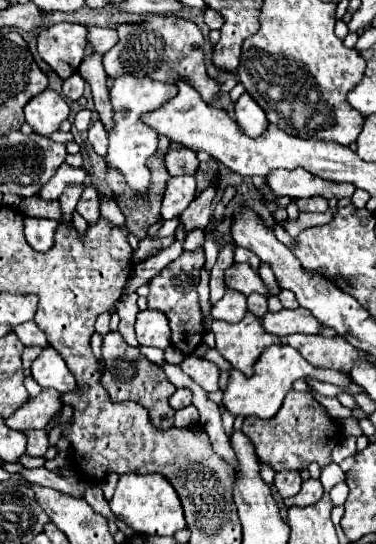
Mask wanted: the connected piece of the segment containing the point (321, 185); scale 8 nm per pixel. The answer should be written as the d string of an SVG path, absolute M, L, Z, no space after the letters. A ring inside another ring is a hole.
M295 168L295 170L273 170L273 174L267 176L267 182L275 196L291 196L291 198L311 198L311 196L323 196L323 198L343 198L353 196L355 188L349 184L339 184L331 180L321 180L307 170Z

